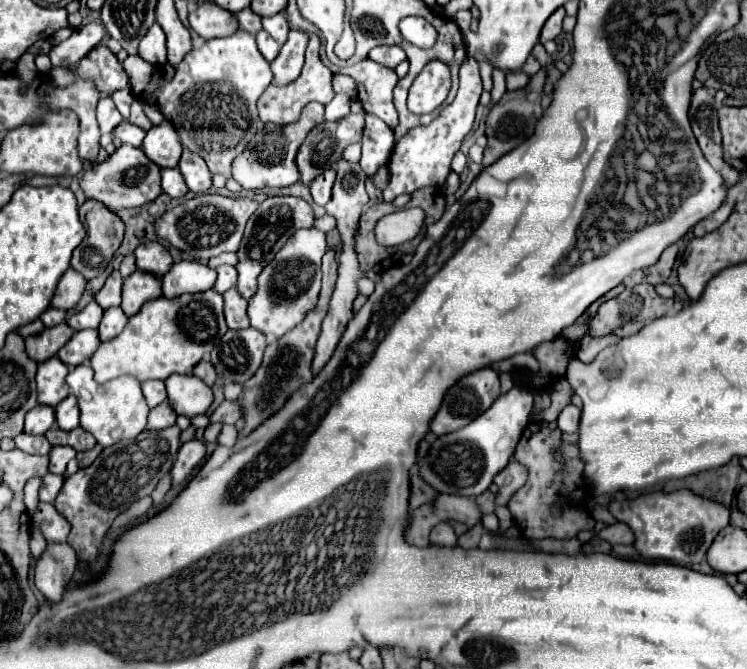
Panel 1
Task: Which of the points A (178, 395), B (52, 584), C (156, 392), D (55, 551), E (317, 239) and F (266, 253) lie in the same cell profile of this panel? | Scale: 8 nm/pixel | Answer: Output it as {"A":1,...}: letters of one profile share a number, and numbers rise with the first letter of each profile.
{"A":1,"B":2,"C":3,"D":2,"E":4,"F":5}

